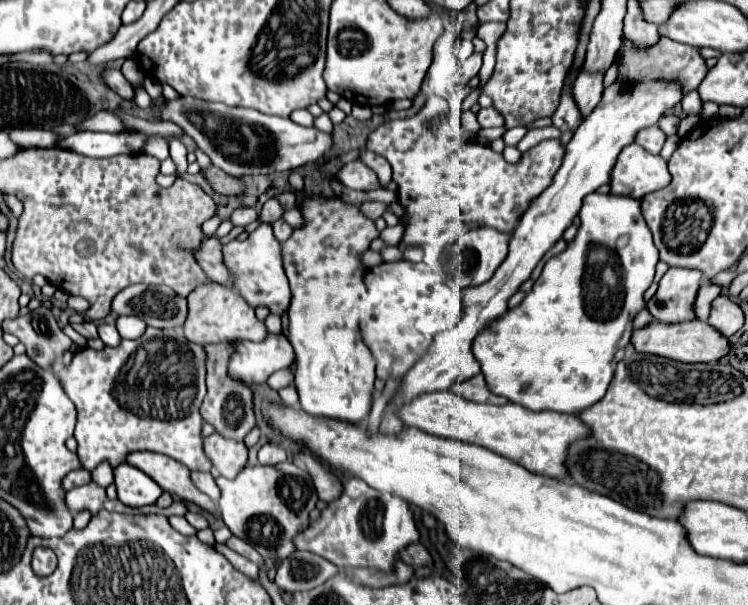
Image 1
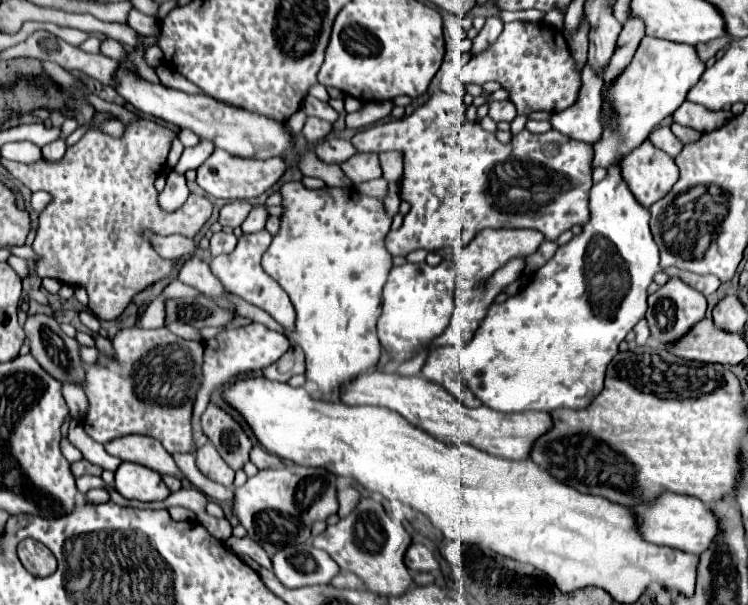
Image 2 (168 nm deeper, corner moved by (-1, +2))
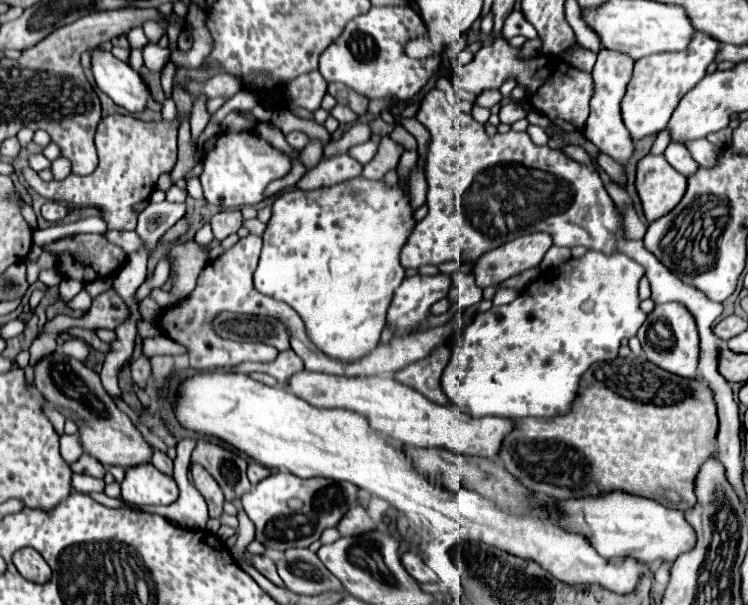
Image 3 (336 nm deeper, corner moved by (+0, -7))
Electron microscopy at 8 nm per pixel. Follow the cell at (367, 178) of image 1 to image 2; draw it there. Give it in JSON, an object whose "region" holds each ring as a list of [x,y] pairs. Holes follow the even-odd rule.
{"region":[[[356,153],[354,157],[350,157],[350,159],[348,159],[346,163],[342,163],[340,167],[342,167],[342,171],[346,173],[346,177],[348,177],[354,185],[360,185],[360,183],[364,183],[364,181],[382,177],[378,153]]]}

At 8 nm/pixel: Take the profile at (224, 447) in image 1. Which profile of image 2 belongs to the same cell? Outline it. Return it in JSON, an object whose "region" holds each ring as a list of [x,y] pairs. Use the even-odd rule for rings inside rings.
{"region":[[[206,443],[204,447],[200,447],[196,451],[196,465],[208,479],[212,479],[224,487],[232,487],[234,471],[224,463],[224,459],[220,459],[220,455],[212,447],[212,443]]]}

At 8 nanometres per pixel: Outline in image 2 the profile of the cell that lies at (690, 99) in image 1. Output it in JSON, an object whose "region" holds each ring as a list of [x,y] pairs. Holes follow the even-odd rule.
{"region":[[[684,101],[674,111],[672,119],[680,125],[688,125],[688,127],[694,127],[702,133],[708,133],[708,131],[728,123],[728,119],[732,119],[732,113],[730,111],[708,111],[708,109],[702,109],[698,105],[694,105],[694,103]]]}

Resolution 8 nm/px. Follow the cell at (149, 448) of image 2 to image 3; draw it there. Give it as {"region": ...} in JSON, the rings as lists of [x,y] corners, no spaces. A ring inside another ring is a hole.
{"region":[[[59,348],[49,356],[37,360],[33,370],[35,370],[35,386],[39,388],[39,392],[43,392],[47,402],[79,424],[81,444],[89,456],[97,458],[105,466],[121,466],[121,468],[151,462],[153,446],[143,438],[143,434],[137,430],[131,418],[115,406],[111,396],[105,392],[97,372],[87,368],[83,362],[65,356]]]}

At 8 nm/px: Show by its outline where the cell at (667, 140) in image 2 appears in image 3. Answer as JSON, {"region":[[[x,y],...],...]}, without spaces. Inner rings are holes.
{"region":[[[671,142],[665,150],[665,158],[667,162],[681,174],[689,176],[691,172],[695,172],[697,168],[697,162],[689,156],[689,150],[683,146],[683,144],[677,144],[677,142]]]}

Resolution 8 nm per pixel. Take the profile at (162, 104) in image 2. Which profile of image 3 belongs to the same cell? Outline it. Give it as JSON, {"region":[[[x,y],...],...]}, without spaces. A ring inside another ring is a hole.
{"region":[[[93,52],[93,76],[99,90],[131,114],[145,112],[149,100],[153,100],[141,76],[111,52]]]}

